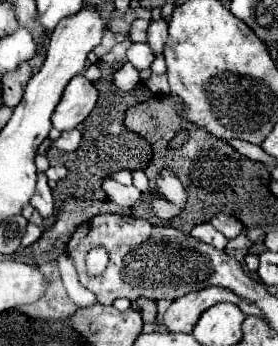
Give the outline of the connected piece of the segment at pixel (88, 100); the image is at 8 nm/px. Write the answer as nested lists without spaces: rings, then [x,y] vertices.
[[[83,74],[73,76],[65,86],[61,102],[51,118],[53,126],[61,132],[77,128],[91,114],[95,102],[97,102],[95,86]]]

